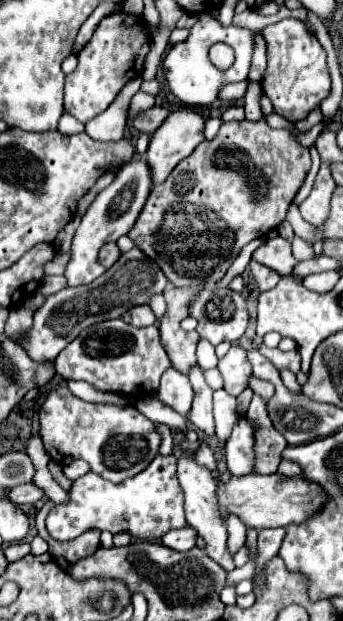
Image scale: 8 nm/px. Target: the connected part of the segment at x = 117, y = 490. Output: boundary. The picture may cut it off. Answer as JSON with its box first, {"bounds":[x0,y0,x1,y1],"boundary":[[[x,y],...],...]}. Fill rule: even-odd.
{"bounds":[46,455,186,541],"boundary":[[[156,455],[142,473],[122,481],[110,483],[100,475],[88,471],[86,475],[72,481],[68,491],[68,501],[54,505],[46,517],[48,533],[58,541],[68,541],[84,531],[100,529],[110,533],[130,533],[136,539],[160,539],[170,529],[186,527],[184,515],[184,491],[176,475],[176,457],[174,455]]]}

